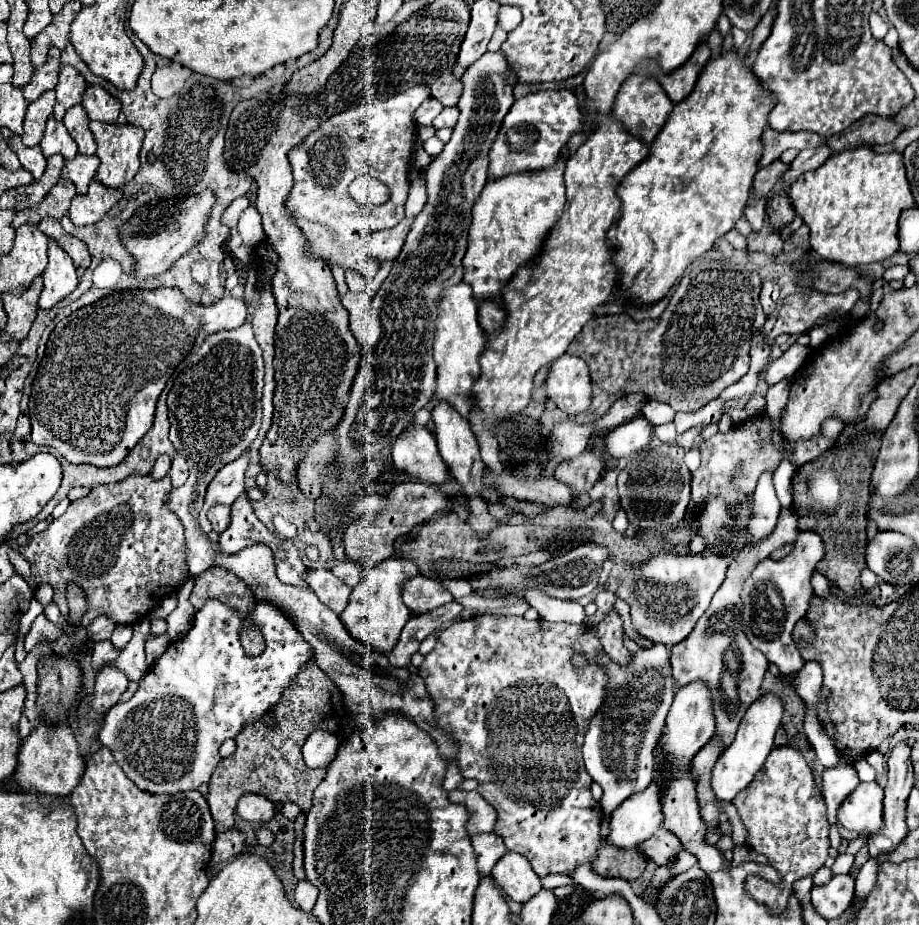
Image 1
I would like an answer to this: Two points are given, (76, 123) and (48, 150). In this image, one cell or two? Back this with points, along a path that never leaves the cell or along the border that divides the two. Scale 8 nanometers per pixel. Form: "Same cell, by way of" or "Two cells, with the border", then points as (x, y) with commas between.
Two cells, with the border (63, 122), (63, 125), (65, 125), (65, 127), (67, 128), (69, 135), (75, 140), (75, 143), (77, 143), (78, 145), (78, 154)

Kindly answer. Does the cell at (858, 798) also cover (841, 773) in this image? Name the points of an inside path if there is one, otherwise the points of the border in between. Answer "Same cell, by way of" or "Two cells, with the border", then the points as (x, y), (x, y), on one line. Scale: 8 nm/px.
Two cells, with the border (838, 826), (836, 818), (837, 809), (845, 800), (845, 797), (848, 797), (849, 793), (853, 791), (854, 786), (857, 786), (860, 782)

